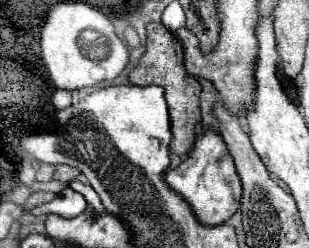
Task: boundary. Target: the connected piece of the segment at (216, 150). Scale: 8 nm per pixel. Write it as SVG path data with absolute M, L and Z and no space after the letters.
M205 132L203 136L199 136L187 160L181 162L179 168L169 170L165 178L167 184L191 204L195 216L207 226L227 222L239 206L241 180L237 176L237 170L233 168L233 158L229 156L229 152L225 152L225 142L213 132Z

